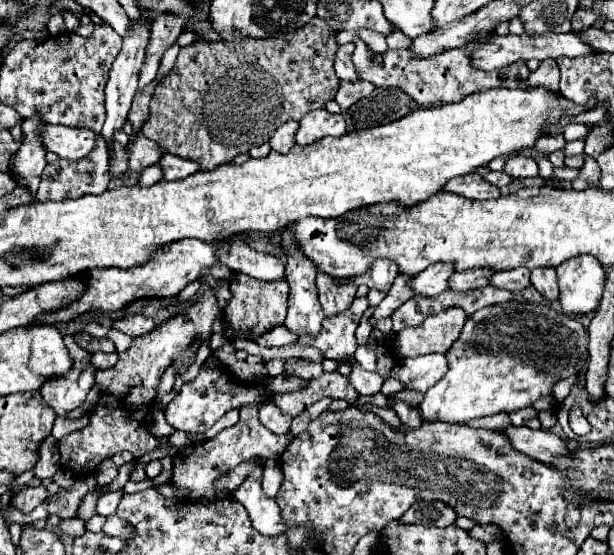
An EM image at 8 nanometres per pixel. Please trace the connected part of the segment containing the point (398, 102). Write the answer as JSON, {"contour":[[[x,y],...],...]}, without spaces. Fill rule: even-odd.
{"contour":[[[376,88],[372,96],[356,102],[348,112],[344,112],[346,120],[346,130],[356,130],[356,128],[372,128],[372,126],[382,126],[390,124],[412,110],[416,110],[418,104],[398,88]]]}

